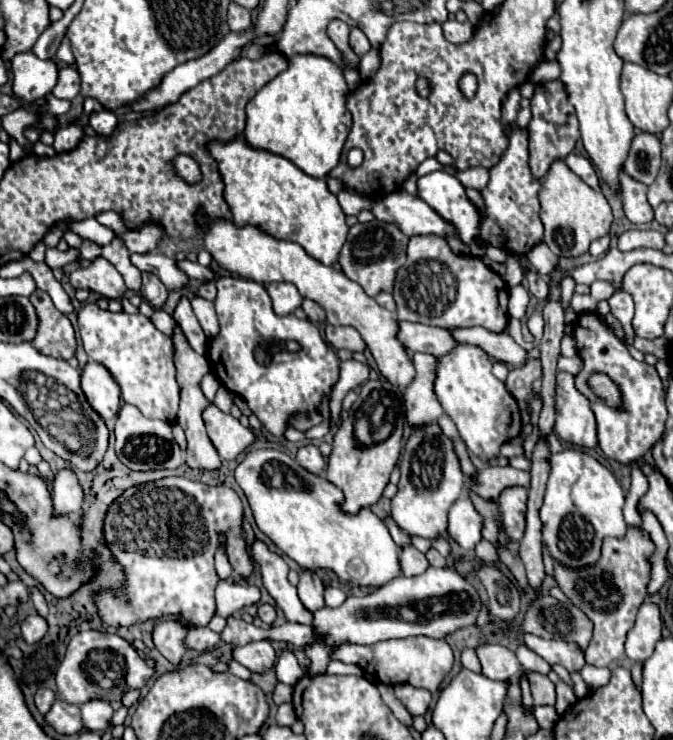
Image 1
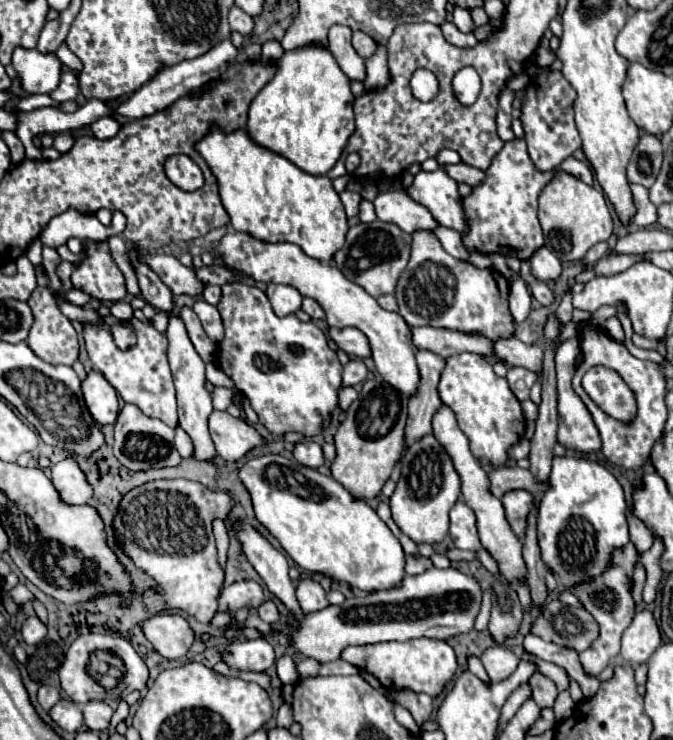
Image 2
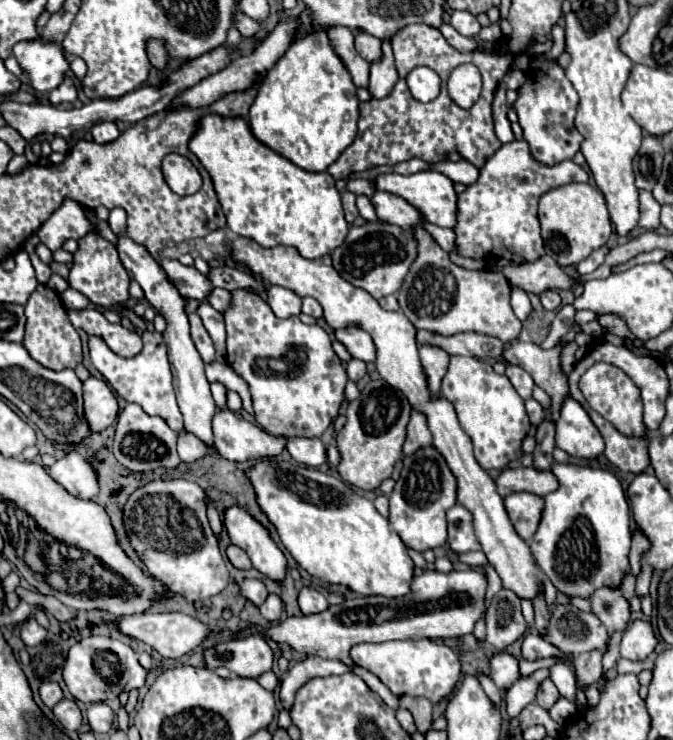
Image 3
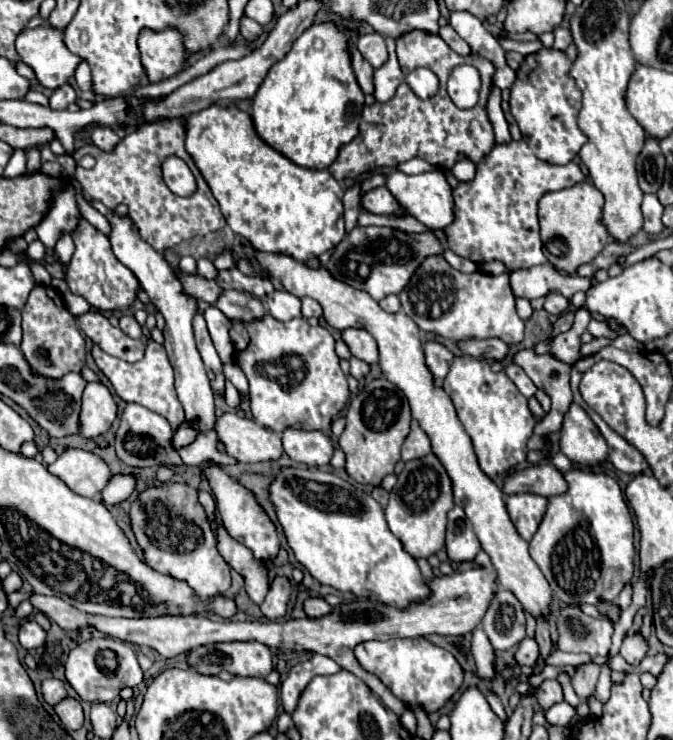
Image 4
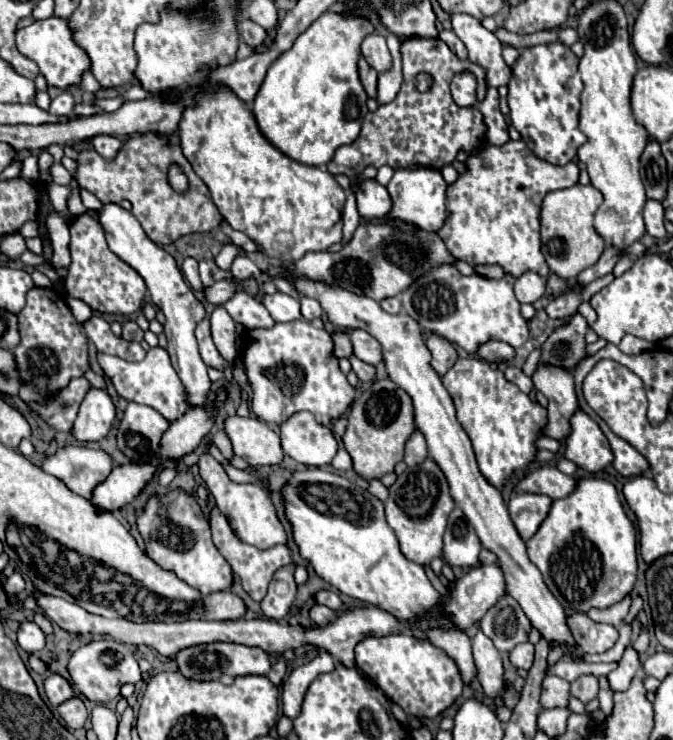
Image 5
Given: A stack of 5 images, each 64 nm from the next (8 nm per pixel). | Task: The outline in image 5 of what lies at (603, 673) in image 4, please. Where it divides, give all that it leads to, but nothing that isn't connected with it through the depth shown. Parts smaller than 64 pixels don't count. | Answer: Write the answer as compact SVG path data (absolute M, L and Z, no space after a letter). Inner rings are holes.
M604 676L600 678L600 694L598 694L598 700L600 700L600 708L602 708L602 712L604 712L606 718L608 718L608 716L612 714L612 692L610 692L608 682L606 682Z

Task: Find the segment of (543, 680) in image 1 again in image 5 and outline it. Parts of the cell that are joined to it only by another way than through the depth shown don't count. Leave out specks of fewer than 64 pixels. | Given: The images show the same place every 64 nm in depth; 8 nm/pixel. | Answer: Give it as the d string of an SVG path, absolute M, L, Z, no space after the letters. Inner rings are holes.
M548 674L542 682L542 708L564 708L570 700L570 684L564 678Z

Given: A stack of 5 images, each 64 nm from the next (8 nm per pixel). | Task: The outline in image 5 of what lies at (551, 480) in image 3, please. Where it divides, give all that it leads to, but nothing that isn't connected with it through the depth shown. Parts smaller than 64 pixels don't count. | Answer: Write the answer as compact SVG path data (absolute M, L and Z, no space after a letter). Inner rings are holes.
M542 466L534 472L530 472L520 484L520 492L534 492L534 494L546 494L550 498L564 498L570 496L576 488L576 476L562 474L556 466Z

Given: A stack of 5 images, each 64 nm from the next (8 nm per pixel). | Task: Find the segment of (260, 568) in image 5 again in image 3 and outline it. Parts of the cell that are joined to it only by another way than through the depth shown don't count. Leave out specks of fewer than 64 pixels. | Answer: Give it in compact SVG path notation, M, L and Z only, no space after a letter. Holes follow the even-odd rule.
M230 544L230 546L226 548L226 556L228 556L228 560L232 562L232 566L238 566L240 570L250 570L250 568L252 568L248 554L246 554L242 548L234 546L234 544ZM256 578L256 580L246 580L246 582L242 584L242 594L244 594L248 600L252 600L256 606L260 606L260 604L266 600L268 590L266 590L264 582Z

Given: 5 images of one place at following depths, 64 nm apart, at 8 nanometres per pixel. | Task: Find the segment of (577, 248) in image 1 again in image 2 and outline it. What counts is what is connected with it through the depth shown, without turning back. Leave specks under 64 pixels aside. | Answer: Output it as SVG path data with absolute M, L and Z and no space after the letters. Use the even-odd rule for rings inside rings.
M564 172L556 174L554 180L542 190L538 218L544 230L544 246L560 262L582 260L594 244L606 242L612 234L612 216L604 194Z

